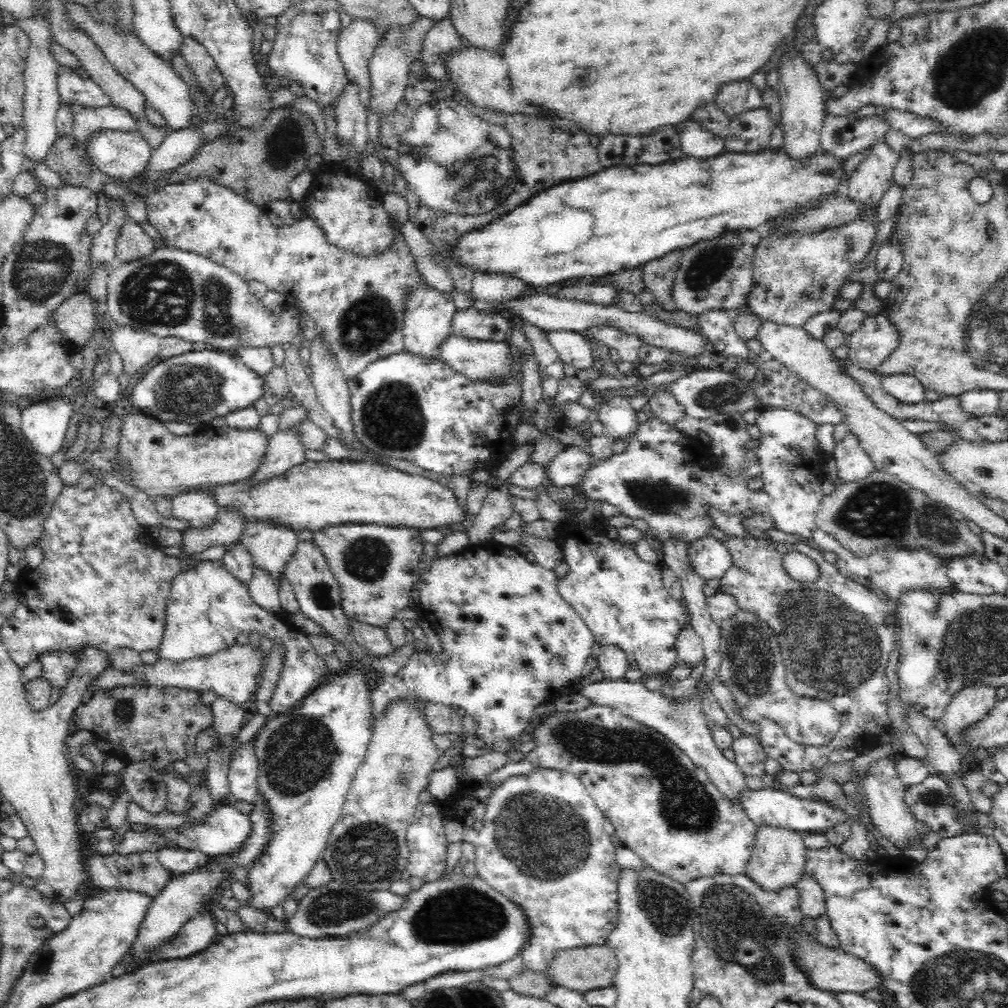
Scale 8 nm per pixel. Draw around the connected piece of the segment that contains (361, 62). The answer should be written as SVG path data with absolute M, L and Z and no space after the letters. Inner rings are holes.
M352 20L337 39L338 57L349 84L368 89L369 61L380 42L374 25L367 21Z

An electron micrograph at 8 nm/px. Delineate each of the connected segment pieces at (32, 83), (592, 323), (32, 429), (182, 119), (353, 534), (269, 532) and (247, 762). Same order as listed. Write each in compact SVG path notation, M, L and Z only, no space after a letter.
M42 17L12 22L26 32L31 41L24 72L26 96L24 96L23 108L23 128L26 130L23 151L26 158L26 168L30 170L31 166L40 166L40 164L45 163L44 158L48 156L48 152L52 150L54 142L59 138L55 120L58 108L61 106L57 89L59 65L56 63L52 52L50 52L50 42L53 39L51 38L50 29L48 29L48 23Z
M537 293L532 296L519 297L510 300L506 304L497 305L498 312L508 310L512 314L520 316L522 321L538 327L542 331L563 330L582 333L584 329L590 327L609 326L619 330L622 334L629 334L639 338L642 343L657 346L658 348L676 351L684 354L688 358L695 358L699 354L704 354L706 350L714 353L709 342L701 333L696 333L692 329L680 327L674 323L668 323L654 313L646 313L642 310L637 313L631 313L618 305L604 306L601 304L586 302L576 299L562 299L544 293Z
M57 396L21 410L21 433L40 457L52 459L62 448L75 400Z
M70 3L69 12L71 12L71 18L86 33L92 35L92 39L105 53L105 56L116 70L142 92L146 102L154 110L158 110L162 114L170 131L178 131L191 126L192 117L196 115L194 112L194 99L192 99L188 83L178 75L177 71L171 68L171 64L154 57L152 51L148 51L134 33L119 36L110 27L100 25L98 17L88 15L88 11L84 6Z
M381 525L334 526L313 534L314 544L326 557L327 565L339 584L340 607L348 619L383 628L394 620L394 614L409 607L410 588L420 578L420 556L424 552L421 534L414 529L398 529Z
M264 523L246 525L237 541L249 552L255 572L265 572L275 583L285 576L286 564L299 542L296 533Z
M253 739L233 752L227 774L230 789L230 802L252 804L257 789L257 760L254 755Z

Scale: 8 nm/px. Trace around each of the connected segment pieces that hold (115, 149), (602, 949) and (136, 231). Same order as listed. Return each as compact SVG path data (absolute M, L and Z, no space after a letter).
M104 130L94 134L94 137L86 142L85 152L91 162L102 172L106 178L130 182L145 172L145 168L151 159L152 149L150 145L137 133L129 135L122 130Z
M607 945L558 950L548 962L546 978L551 986L562 986L584 994L590 990L613 986L618 964L617 957Z
M126 223L116 238L116 263L134 262L140 258L150 256L156 250L153 238L150 237L140 223Z

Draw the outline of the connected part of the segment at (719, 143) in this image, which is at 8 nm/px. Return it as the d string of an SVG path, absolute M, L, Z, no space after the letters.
M693 120L682 124L679 137L684 156L706 159L727 152L725 139L714 135L710 130L702 127L702 124Z

